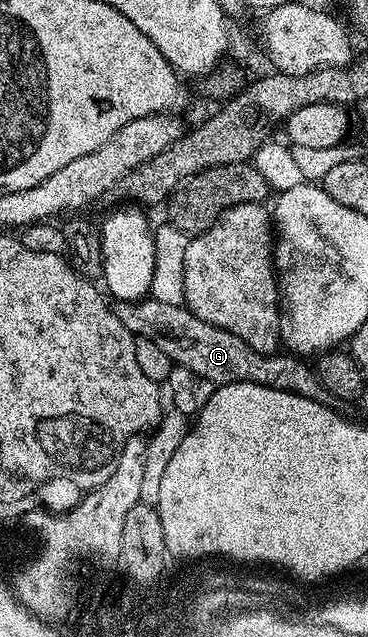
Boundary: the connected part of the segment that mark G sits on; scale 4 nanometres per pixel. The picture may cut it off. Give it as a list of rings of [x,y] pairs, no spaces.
[[[147,296],[140,302],[118,302],[113,311],[131,334],[139,338],[151,338],[168,352],[175,366],[192,368],[192,372],[204,376],[204,380],[212,380],[215,387],[233,382],[251,382],[292,392],[308,400],[327,401],[324,384],[318,379],[317,369],[311,363],[310,366],[306,363],[309,361],[290,352],[256,352],[256,348],[248,348],[240,336],[232,336],[232,332],[216,328],[216,324],[208,324],[208,320],[200,320],[200,316],[187,310],[185,305],[168,304]]]

